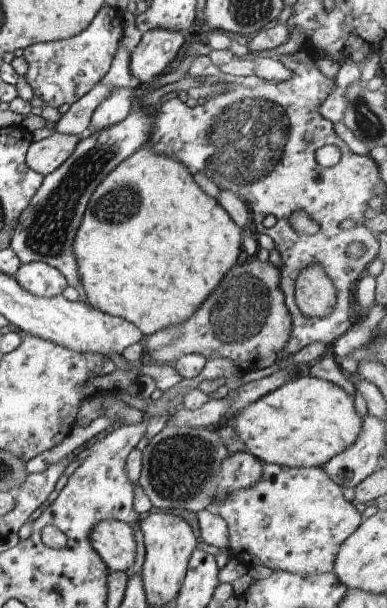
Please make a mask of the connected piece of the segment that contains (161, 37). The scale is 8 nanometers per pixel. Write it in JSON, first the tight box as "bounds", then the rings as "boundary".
{"bounds":[130,28,184,89],"boundary":[[[157,28],[144,33],[130,59],[131,73],[139,83],[137,88],[147,89],[151,86],[164,69],[173,64],[184,41],[184,33],[177,30]]]}

